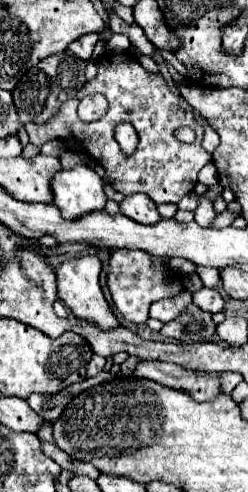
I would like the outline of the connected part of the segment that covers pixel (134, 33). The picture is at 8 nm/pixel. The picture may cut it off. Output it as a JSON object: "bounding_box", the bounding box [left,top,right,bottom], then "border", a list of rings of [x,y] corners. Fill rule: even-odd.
{"bounding_box":[127,24,155,58],"border":[[[131,24],[129,26],[129,32],[127,32],[127,36],[129,36],[129,40],[131,40],[131,44],[141,52],[141,54],[145,54],[145,56],[149,56],[149,58],[153,58],[153,54],[155,54],[155,46],[147,40],[147,36],[145,36],[145,32],[137,26],[137,24]]]}

